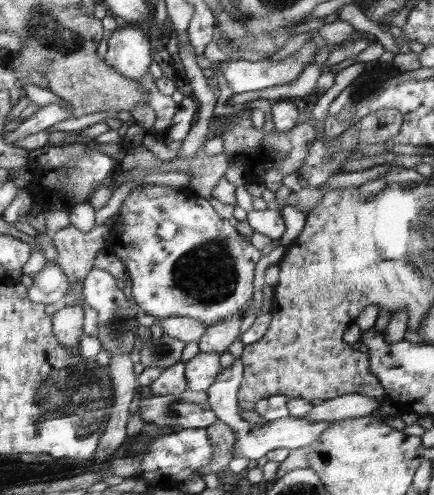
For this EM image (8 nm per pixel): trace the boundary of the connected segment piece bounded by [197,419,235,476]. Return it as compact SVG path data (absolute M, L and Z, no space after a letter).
M218 419L214 424L205 428L210 435L213 448L213 457L208 466L197 470L202 475L218 474L228 468L228 463L233 456L233 444L235 443L234 433L225 422Z

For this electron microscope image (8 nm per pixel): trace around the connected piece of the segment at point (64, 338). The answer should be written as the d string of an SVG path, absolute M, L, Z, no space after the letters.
M58 305L57 312L51 317L51 325L59 341L78 353L78 343L86 322L86 309L81 306Z

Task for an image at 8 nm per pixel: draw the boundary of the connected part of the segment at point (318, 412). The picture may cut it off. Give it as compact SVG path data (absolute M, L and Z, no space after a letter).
M361 394L342 395L327 401L320 406L313 406L303 419L309 421L340 421L347 418L372 415L381 406L381 399Z

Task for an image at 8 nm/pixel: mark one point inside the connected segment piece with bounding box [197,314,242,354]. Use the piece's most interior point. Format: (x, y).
(217, 339)

